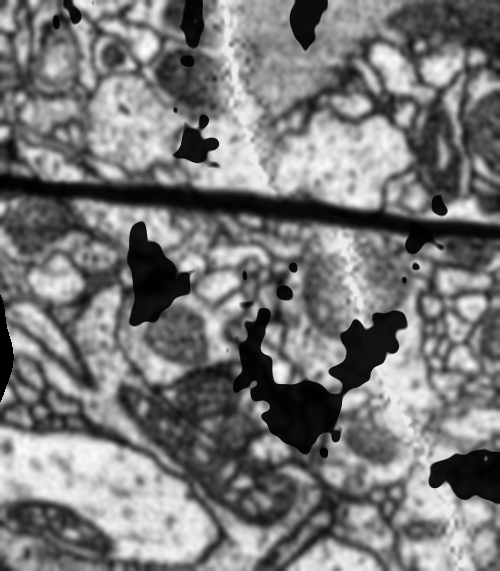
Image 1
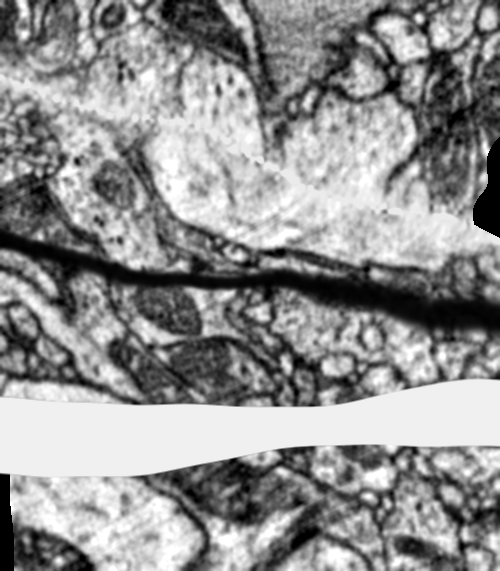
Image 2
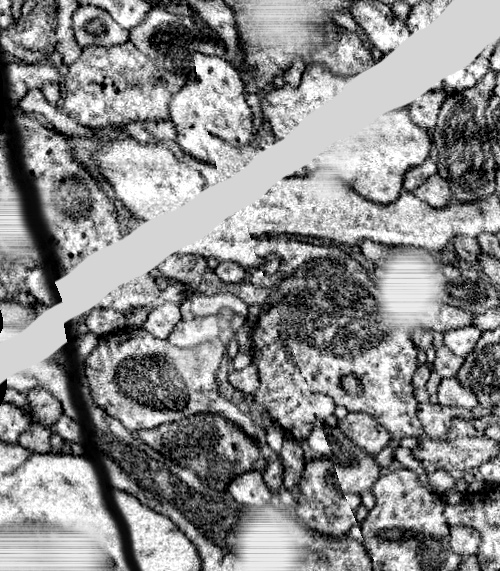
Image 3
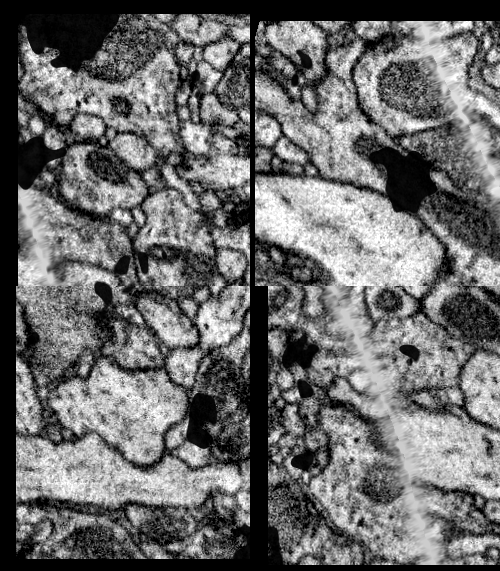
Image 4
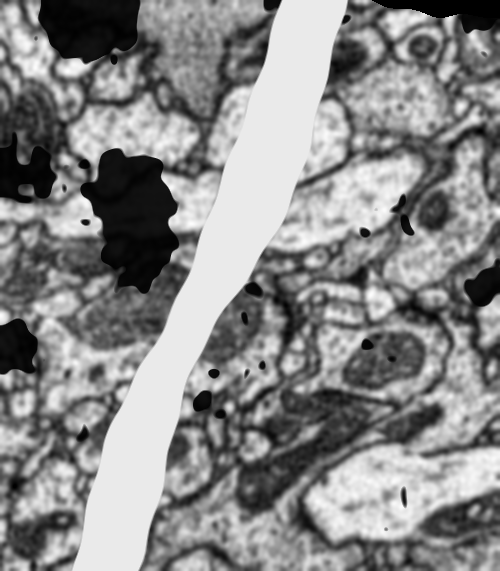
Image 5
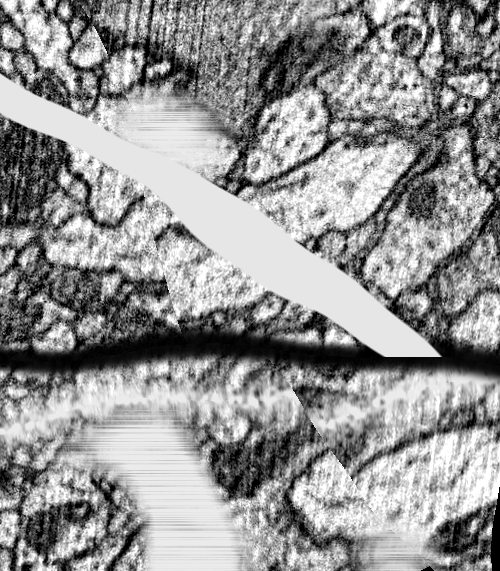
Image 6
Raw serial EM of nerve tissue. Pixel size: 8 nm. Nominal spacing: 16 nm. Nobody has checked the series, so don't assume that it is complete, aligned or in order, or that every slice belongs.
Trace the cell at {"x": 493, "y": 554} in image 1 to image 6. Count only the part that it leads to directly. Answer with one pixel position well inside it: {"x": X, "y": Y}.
{"x": 0, "y": 570}

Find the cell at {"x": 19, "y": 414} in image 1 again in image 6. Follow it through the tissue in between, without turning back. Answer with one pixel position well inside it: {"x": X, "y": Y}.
{"x": 496, "y": 406}

